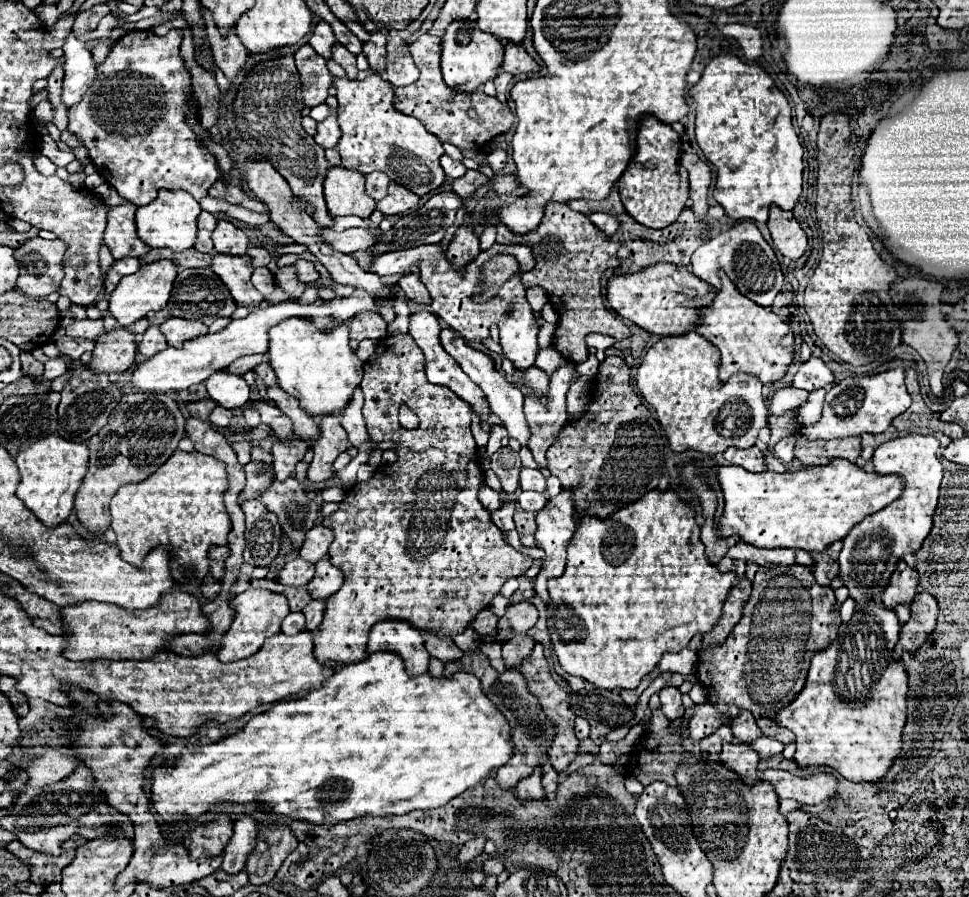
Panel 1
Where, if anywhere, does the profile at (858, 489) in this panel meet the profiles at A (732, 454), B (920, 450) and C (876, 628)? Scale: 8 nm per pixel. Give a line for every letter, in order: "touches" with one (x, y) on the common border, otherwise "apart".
A: touches (746, 469)
B: touches (886, 505)
C: apart

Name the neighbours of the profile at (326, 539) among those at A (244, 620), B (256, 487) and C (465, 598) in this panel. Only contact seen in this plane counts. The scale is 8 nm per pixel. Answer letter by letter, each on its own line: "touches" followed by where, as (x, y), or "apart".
A: apart
B: apart
C: touches (333, 536)

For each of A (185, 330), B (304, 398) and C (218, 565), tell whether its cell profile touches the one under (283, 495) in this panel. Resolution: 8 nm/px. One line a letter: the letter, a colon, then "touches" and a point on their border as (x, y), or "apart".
A: apart
B: apart
C: apart

